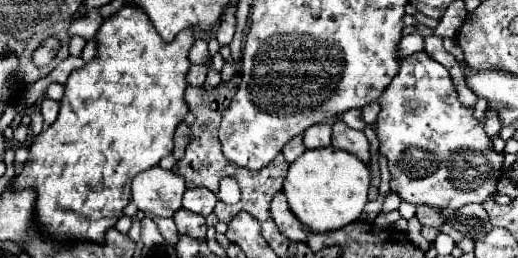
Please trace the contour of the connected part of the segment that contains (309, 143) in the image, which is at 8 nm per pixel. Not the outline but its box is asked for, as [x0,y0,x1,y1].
[304,123,332,149]

